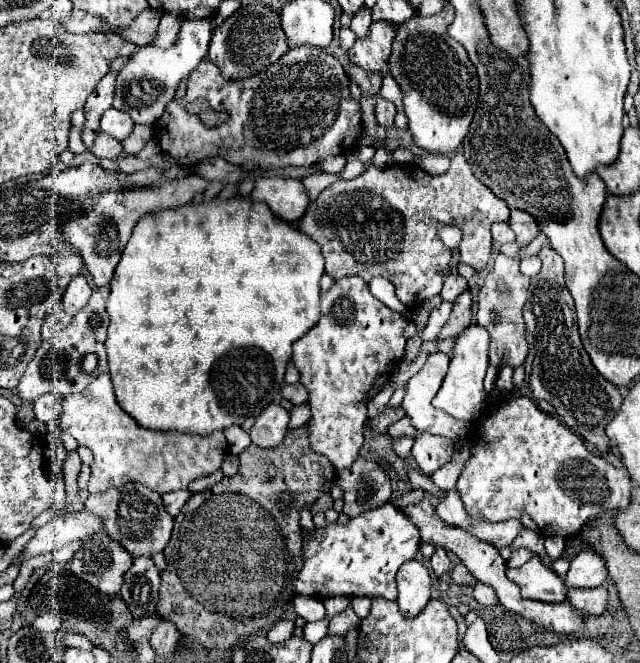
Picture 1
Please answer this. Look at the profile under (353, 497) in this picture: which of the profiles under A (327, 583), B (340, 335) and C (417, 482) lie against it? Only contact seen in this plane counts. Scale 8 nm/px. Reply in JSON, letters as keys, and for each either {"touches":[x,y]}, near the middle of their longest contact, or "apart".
{"A":{"touches":[367,510]},"B":{"touches":[349,467]},"C":"apart"}

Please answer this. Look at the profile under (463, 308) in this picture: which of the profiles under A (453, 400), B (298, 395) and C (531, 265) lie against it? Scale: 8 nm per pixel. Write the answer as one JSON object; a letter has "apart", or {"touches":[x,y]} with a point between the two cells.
{"A":{"touches":[462,330]},"B":"apart","C":"apart"}

